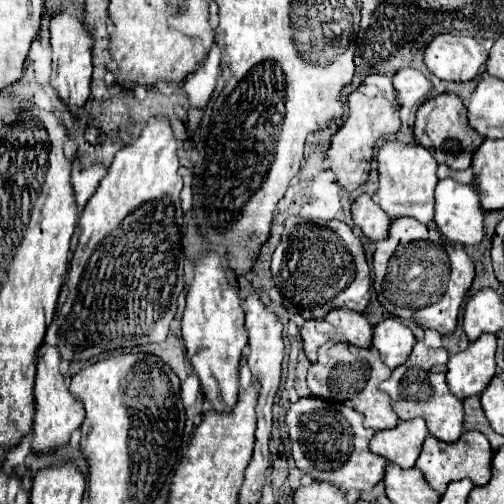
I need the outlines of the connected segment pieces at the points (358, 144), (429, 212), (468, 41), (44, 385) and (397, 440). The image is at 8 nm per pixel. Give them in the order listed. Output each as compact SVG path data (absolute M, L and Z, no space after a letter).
M386 74L366 76L360 88L348 96L348 108L350 108L350 116L346 124L332 136L330 150L326 152L326 156L330 160L330 170L334 170L336 174L336 180L344 186L344 190L352 192L368 180L370 162L378 138L386 134L394 134L388 128L400 126L398 102L396 102L396 90L392 86L392 78L388 78L386 82Z
M386 140L378 152L378 174L380 174L380 190L378 202L382 210L392 216L412 216L420 222L430 222L434 216L434 190L438 184L438 162L432 152L418 142L404 144L400 140Z
M438 34L426 48L428 70L442 80L468 82L486 70L488 50L470 36Z
M42 344L38 350L38 374L36 374L36 386L34 386L34 398L36 398L36 416L34 416L34 438L32 438L32 450L34 452L52 452L58 446L66 444L70 440L70 434L82 424L84 420L84 408L66 386L66 376L60 370L60 350L58 346Z
M422 418L402 420L396 428L376 432L370 446L376 454L402 468L412 468L420 456L422 442L428 436L426 422Z

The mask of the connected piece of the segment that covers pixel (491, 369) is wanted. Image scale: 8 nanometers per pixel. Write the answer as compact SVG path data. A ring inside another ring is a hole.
M484 334L478 340L470 342L466 350L454 354L446 364L446 380L448 386L452 386L452 394L456 394L460 400L482 394L482 390L496 374L494 352L496 336Z

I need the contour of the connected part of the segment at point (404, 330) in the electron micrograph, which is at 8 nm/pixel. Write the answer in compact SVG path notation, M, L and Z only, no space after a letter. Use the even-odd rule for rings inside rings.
M388 318L374 328L372 346L380 350L384 364L390 366L392 370L406 362L408 354L412 352L414 342L416 342L416 338L414 338L412 330L406 324L402 324L400 320Z

